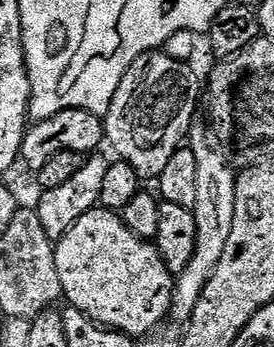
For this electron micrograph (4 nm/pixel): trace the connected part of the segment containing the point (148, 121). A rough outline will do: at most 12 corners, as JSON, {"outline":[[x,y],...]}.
{"outline":[[174,33],[126,69],[107,146],[159,180],[189,138],[202,83]]}

